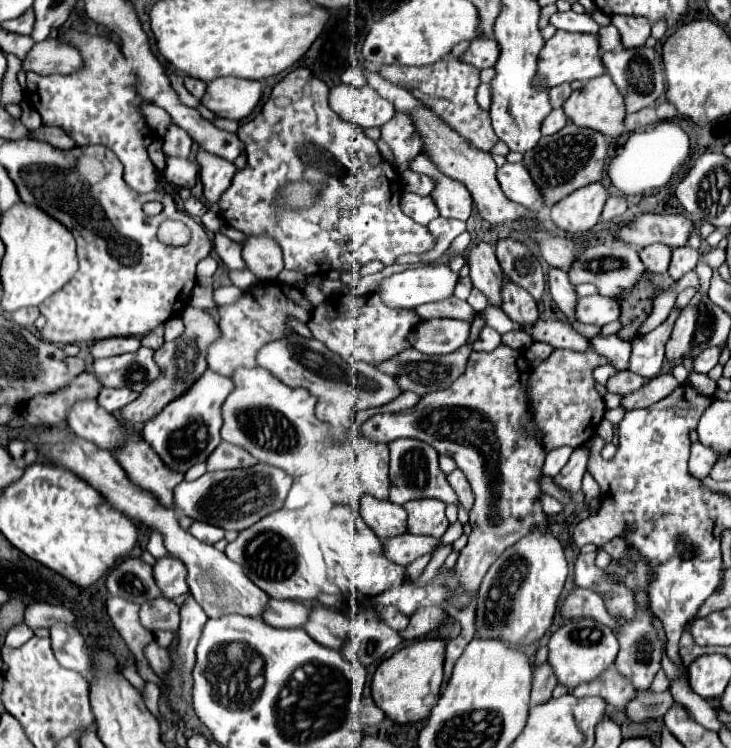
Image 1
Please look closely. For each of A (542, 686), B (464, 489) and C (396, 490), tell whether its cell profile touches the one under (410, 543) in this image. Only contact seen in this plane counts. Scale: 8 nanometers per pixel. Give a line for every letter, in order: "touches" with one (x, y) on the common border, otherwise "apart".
A: apart
B: apart
C: apart

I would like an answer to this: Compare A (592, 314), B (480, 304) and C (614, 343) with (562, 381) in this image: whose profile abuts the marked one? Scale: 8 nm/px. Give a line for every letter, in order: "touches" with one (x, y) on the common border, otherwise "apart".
A: apart
B: apart
C: touches (600, 355)

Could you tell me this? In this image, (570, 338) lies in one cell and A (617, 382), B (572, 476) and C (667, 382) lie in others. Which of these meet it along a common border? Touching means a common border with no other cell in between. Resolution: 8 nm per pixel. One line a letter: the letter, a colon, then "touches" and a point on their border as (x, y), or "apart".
A: apart
B: apart
C: apart

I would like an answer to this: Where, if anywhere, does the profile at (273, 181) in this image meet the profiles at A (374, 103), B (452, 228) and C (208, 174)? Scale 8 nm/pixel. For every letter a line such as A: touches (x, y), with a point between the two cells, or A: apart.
A: touches (359, 125)
B: touches (422, 252)
C: touches (227, 187)

